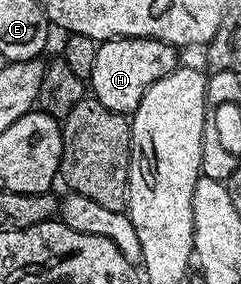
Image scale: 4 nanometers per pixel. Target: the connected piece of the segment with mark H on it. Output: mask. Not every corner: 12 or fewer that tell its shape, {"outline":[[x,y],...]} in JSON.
{"outline":[[103,40],[88,81],[108,110],[133,114],[179,67],[173,44]]}

